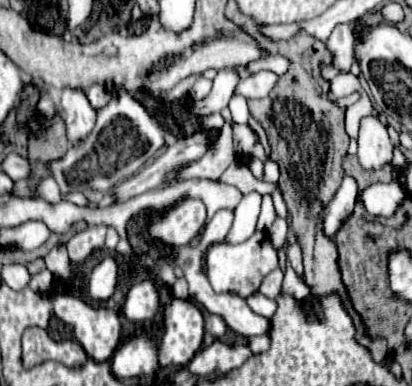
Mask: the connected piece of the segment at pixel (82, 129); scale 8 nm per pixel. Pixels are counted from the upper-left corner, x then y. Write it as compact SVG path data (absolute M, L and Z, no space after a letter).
M65 87L59 97L59 105L63 111L63 119L67 125L67 139L71 143L83 141L95 125L97 111L91 107L83 89Z

